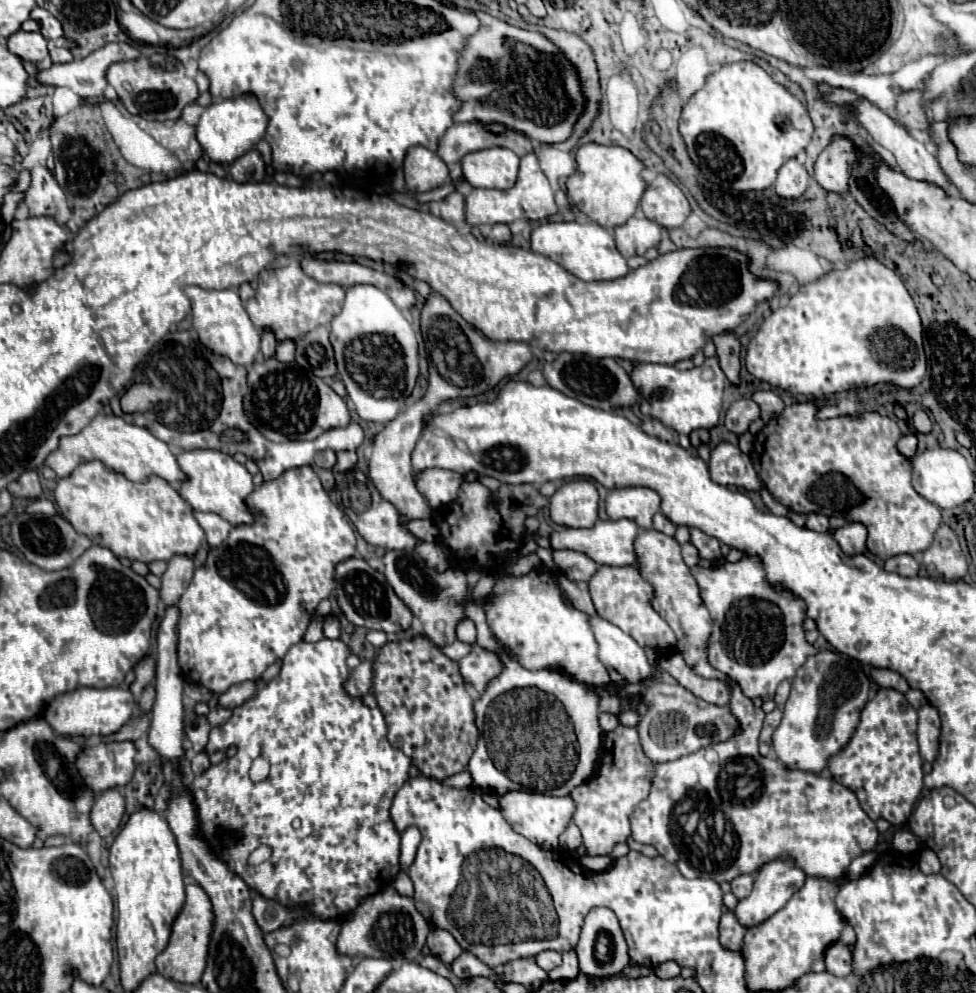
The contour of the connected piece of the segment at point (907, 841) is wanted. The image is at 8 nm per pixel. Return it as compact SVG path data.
M896 830L894 838L892 838L892 846L902 852L902 854L912 854L918 850L918 842L916 842L916 836L908 830Z

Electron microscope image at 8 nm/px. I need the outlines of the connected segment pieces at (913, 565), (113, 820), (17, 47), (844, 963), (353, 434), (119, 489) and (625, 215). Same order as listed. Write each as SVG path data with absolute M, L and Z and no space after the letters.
M898 554L898 556L888 558L884 568L886 568L886 572L894 572L894 574L900 574L900 576L916 576L918 570L920 570L918 562L910 554Z
M110 788L110 790L104 790L96 798L92 812L90 812L90 818L92 818L96 832L100 836L108 836L114 830L118 830L124 812L126 812L124 796L118 792L118 788Z
M18 30L8 38L8 48L16 56L22 56L24 62L42 62L48 56L46 40L40 32L24 32Z
M840 940L834 942L824 954L826 970L834 976L848 976L852 972L852 952Z
M352 422L346 428L336 428L336 430L324 432L322 436L332 440L332 444L328 444L328 448L332 448L332 450L342 450L342 448L356 450L364 440L364 430L356 422Z
M86 462L68 478L58 480L54 496L60 514L78 534L88 536L94 544L110 548L118 558L128 558L130 562L168 562L176 554L192 558L206 544L206 534L196 522L192 508L174 486L156 476L146 484L138 484L102 462Z
M584 144L576 152L578 168L568 178L566 190L574 206L584 212L592 222L604 228L622 226L630 216L634 216L638 202L646 190L646 180L640 176L644 164L622 146L602 146L602 144Z

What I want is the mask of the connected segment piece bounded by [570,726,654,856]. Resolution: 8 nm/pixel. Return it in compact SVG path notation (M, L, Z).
M618 726L604 734L598 772L570 792L576 802L574 824L580 828L590 856L606 856L614 844L626 842L630 836L630 810L648 796L652 776L654 762L642 752L636 728Z

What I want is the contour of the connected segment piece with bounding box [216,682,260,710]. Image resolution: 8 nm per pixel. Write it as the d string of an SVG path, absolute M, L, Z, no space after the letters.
M256 682L236 684L234 688L226 690L224 694L218 694L216 698L218 698L218 704L220 704L222 708L228 708L228 710L232 710L232 708L236 708L238 704L246 702L250 696L254 696L254 692L256 692L258 688L260 688L260 684L256 684Z

